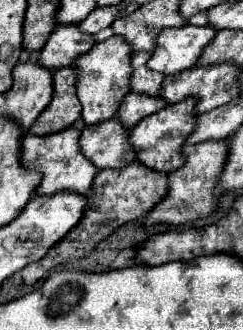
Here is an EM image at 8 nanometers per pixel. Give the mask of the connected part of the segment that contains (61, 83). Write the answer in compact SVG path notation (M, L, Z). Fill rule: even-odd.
M63 67L55 71L53 101L31 125L29 129L31 135L57 133L71 127L79 119L81 103L75 93L75 83L77 83L77 71L73 67Z

